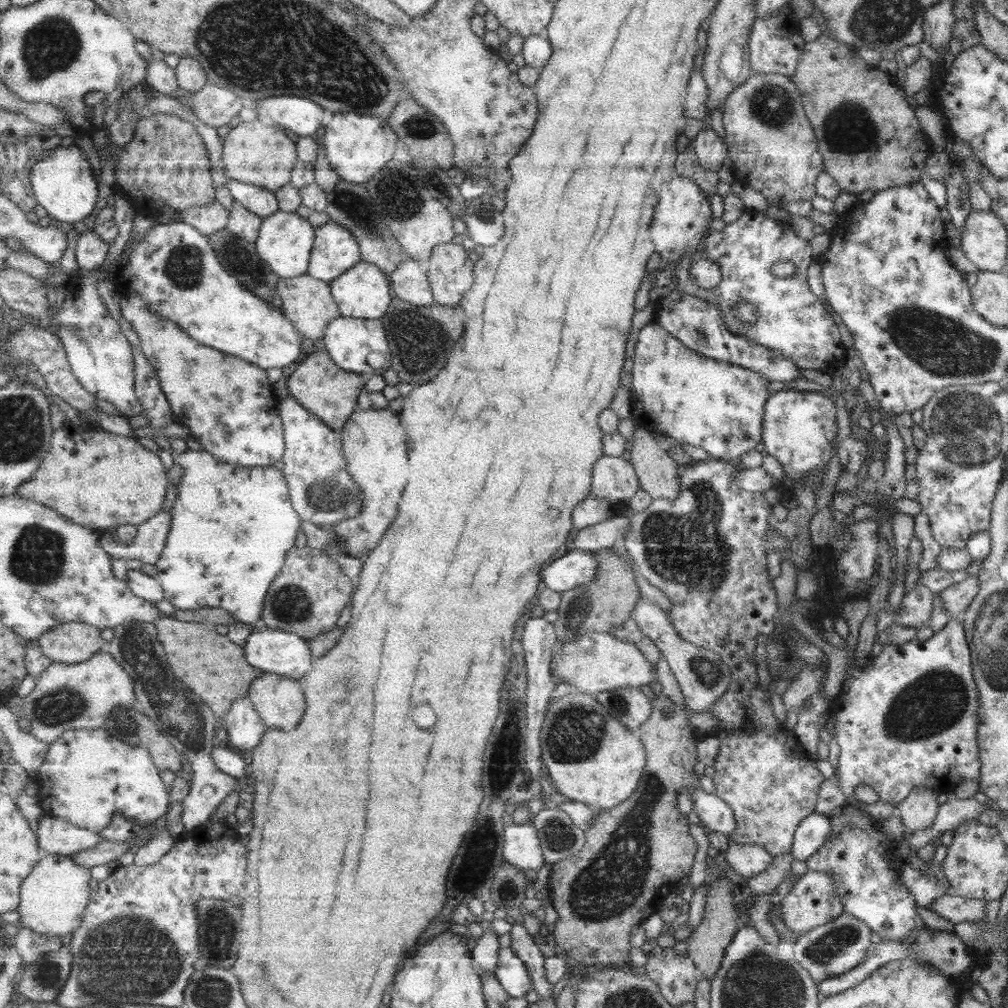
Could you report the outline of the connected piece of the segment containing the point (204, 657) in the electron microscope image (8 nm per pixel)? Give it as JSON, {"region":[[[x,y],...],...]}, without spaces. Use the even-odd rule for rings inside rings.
{"region":[[[162,616],[156,624],[176,674],[214,709],[222,722],[234,703],[249,696],[253,682],[266,673],[250,664],[244,647],[232,642],[226,634],[217,632],[212,625],[185,622],[174,616]]]}

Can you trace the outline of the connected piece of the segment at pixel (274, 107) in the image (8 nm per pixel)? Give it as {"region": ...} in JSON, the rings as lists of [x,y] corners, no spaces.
{"region":[[[300,96],[266,97],[254,105],[262,121],[290,129],[300,137],[316,137],[316,131],[330,119],[330,113],[318,101]]]}

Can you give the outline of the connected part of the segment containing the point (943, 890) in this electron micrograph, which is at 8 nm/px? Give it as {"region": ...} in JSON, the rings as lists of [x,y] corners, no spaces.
{"region":[[[930,862],[932,867],[926,875],[916,868],[905,865],[900,872],[900,879],[912,891],[914,899],[920,906],[930,909],[930,902],[950,892],[950,881],[946,879],[944,870],[938,864]]]}

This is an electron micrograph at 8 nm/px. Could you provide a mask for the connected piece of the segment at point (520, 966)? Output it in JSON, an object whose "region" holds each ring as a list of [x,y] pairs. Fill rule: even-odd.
{"region":[[[511,946],[501,950],[496,973],[504,988],[513,997],[524,998],[530,990],[535,988],[533,977],[530,976],[529,965]]]}

